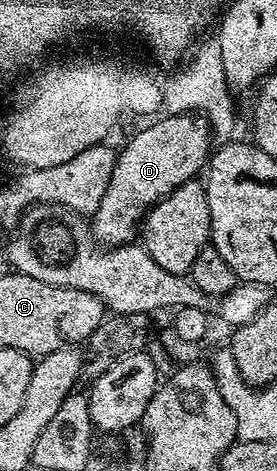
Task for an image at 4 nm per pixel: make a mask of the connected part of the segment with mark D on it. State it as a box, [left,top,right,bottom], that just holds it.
[90,113,210,246]

